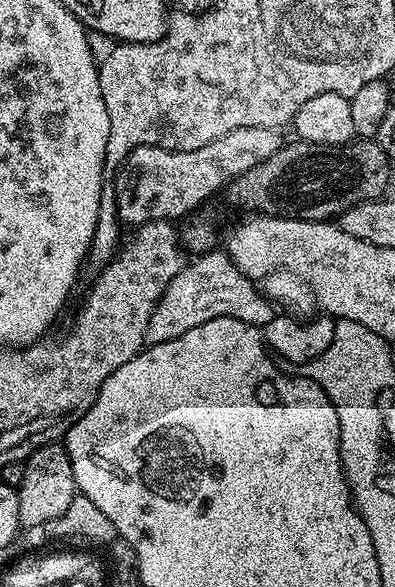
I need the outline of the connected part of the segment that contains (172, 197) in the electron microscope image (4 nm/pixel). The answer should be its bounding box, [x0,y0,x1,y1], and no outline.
[114,127,282,227]

